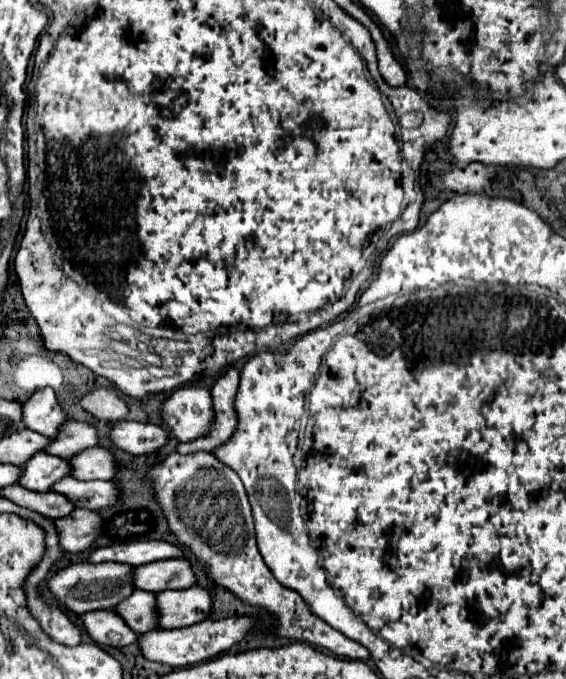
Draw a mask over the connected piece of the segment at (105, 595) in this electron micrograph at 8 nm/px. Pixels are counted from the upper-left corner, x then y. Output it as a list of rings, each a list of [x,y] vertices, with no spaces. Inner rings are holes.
[[[74,563],[60,569],[56,575],[48,579],[48,591],[54,595],[60,607],[76,615],[96,611],[96,609],[114,609],[116,603],[120,603],[134,591],[132,583],[128,583],[128,571],[132,571],[132,567],[120,565],[120,563],[112,563],[112,565],[110,563],[102,563],[102,565]]]

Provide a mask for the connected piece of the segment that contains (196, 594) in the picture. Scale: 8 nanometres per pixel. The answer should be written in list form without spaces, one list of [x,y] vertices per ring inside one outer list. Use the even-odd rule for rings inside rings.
[[[202,587],[168,589],[156,593],[156,611],[160,629],[188,627],[206,619],[212,609],[212,597]]]

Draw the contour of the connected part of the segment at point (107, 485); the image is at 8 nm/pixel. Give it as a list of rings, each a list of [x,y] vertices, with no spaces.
[[[72,477],[56,481],[50,491],[66,495],[74,503],[74,507],[84,507],[90,511],[114,505],[120,497],[112,481],[76,481]]]

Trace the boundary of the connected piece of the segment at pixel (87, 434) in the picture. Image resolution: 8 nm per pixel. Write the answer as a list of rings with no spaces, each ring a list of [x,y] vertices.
[[[68,419],[60,425],[58,435],[52,437],[52,441],[44,447],[44,451],[68,459],[76,451],[82,451],[84,447],[92,447],[92,445],[98,445],[96,429],[88,423],[78,423],[74,419]]]

